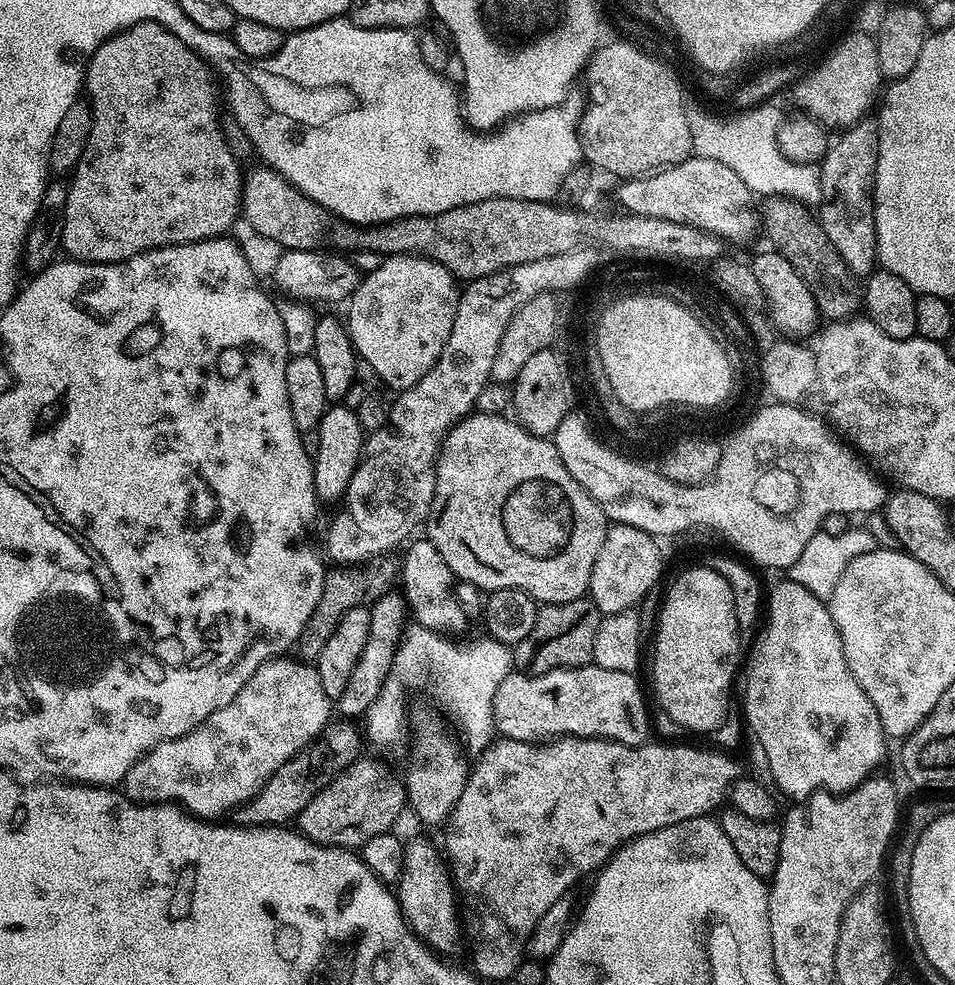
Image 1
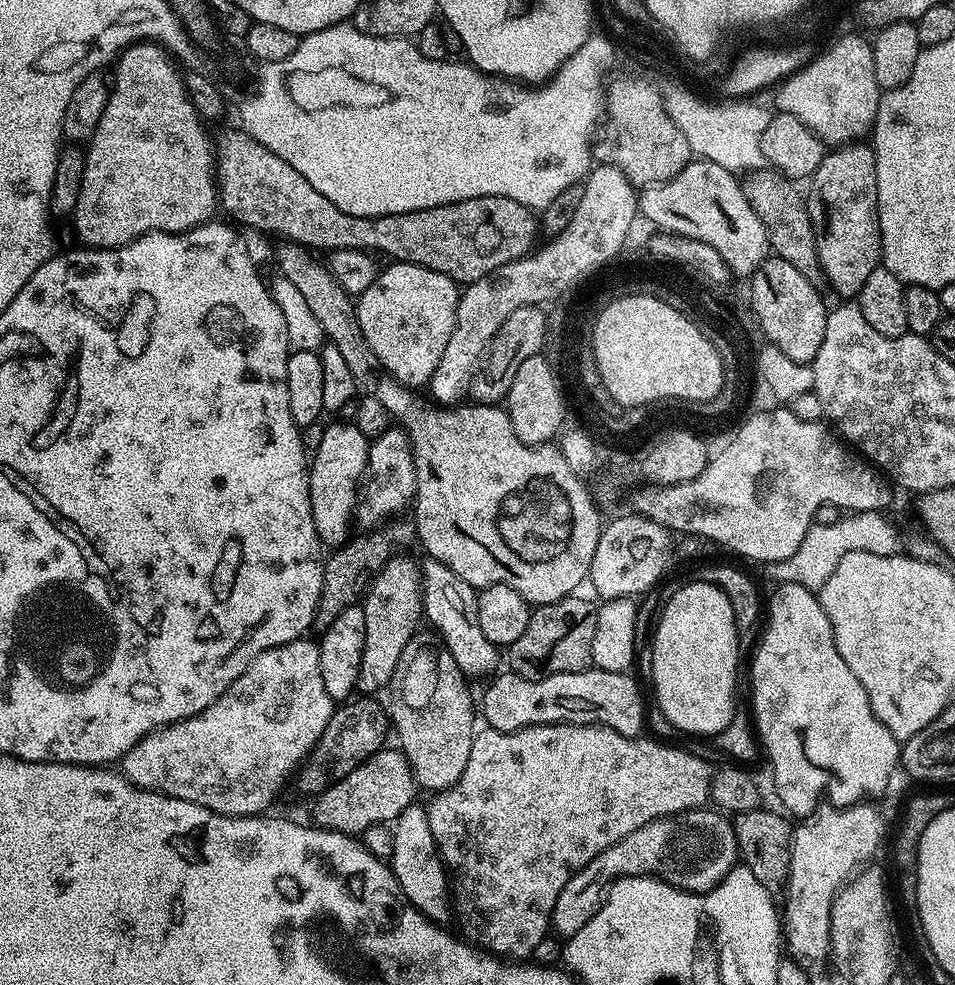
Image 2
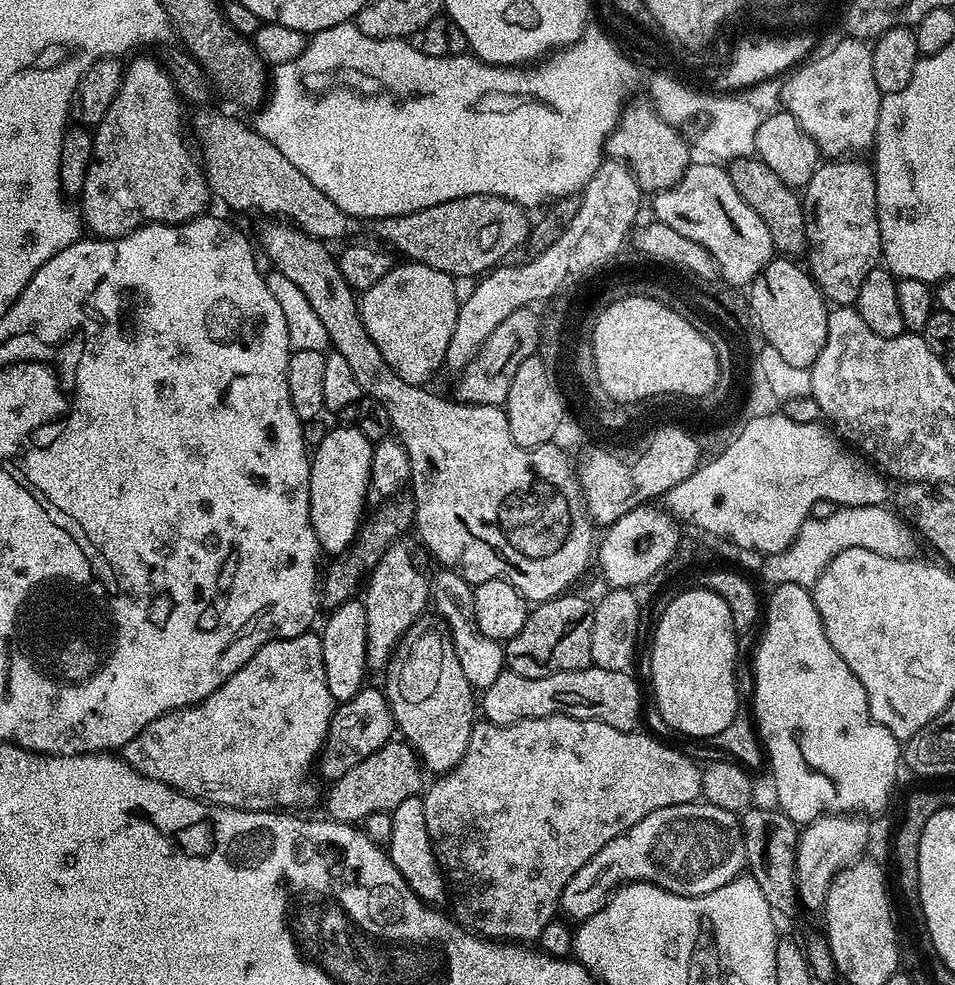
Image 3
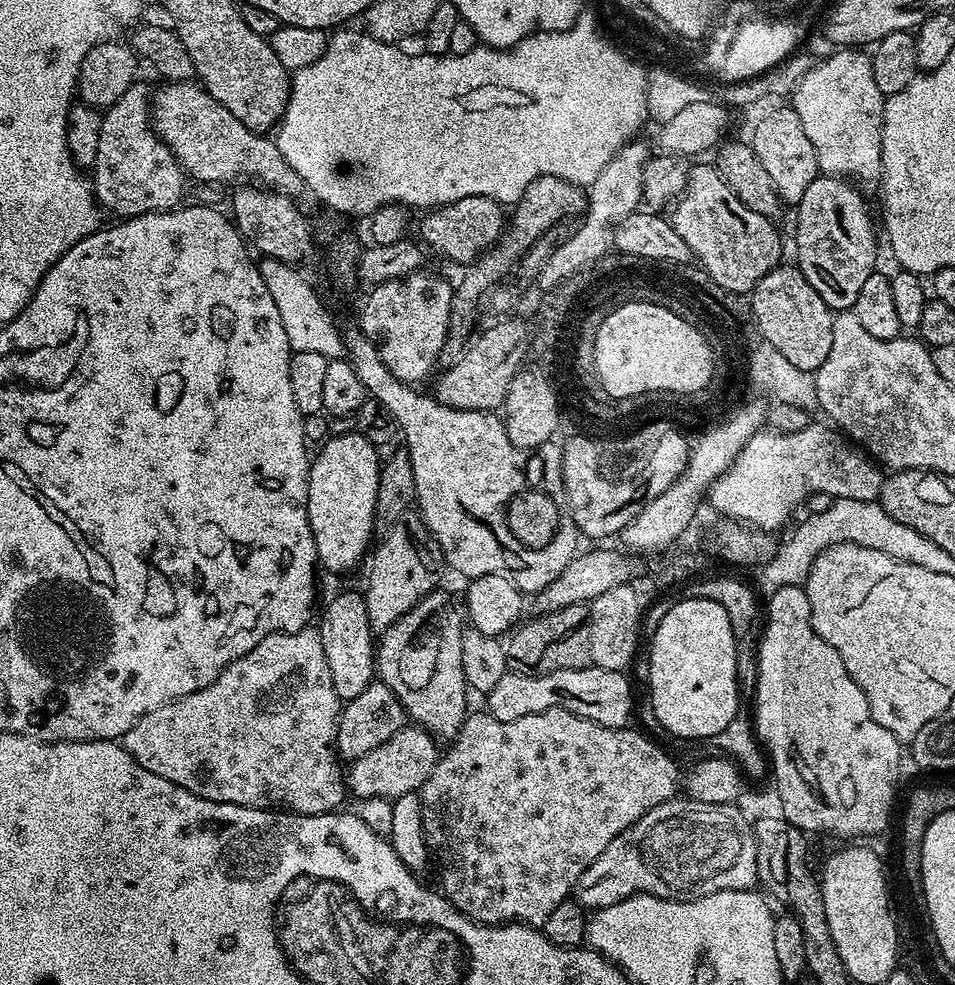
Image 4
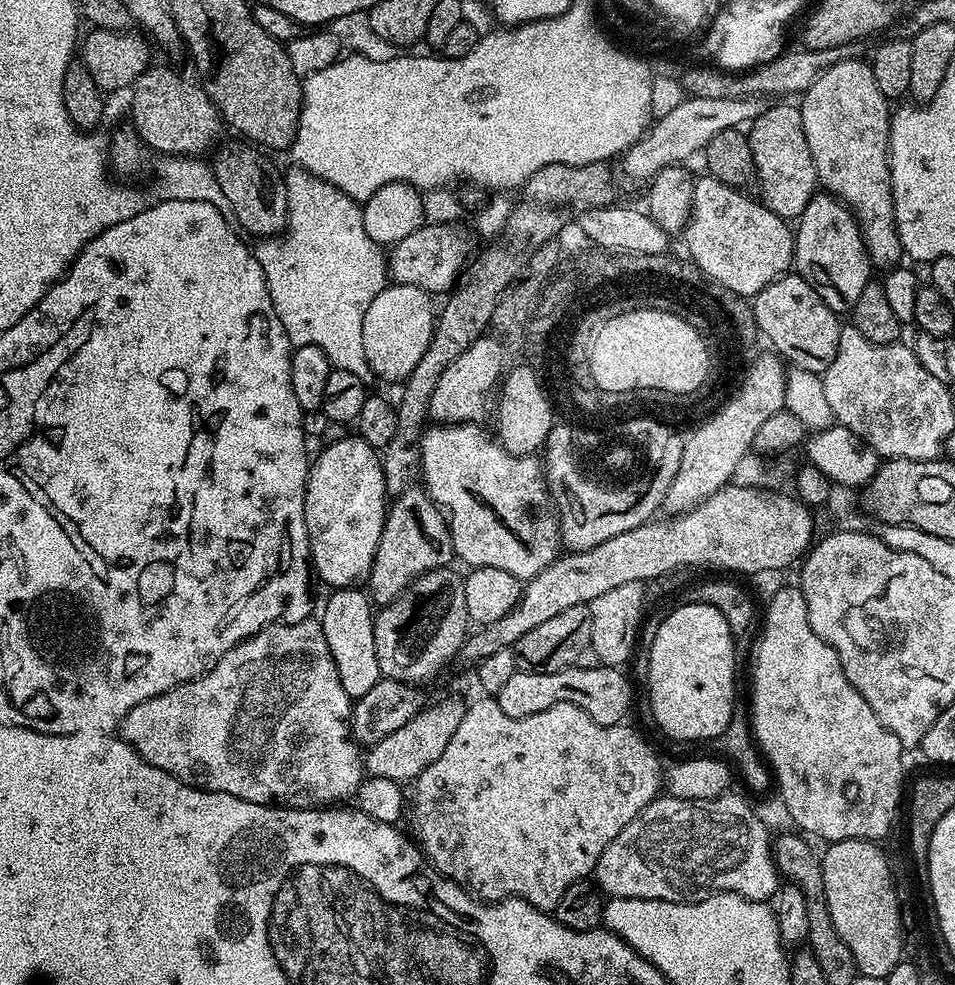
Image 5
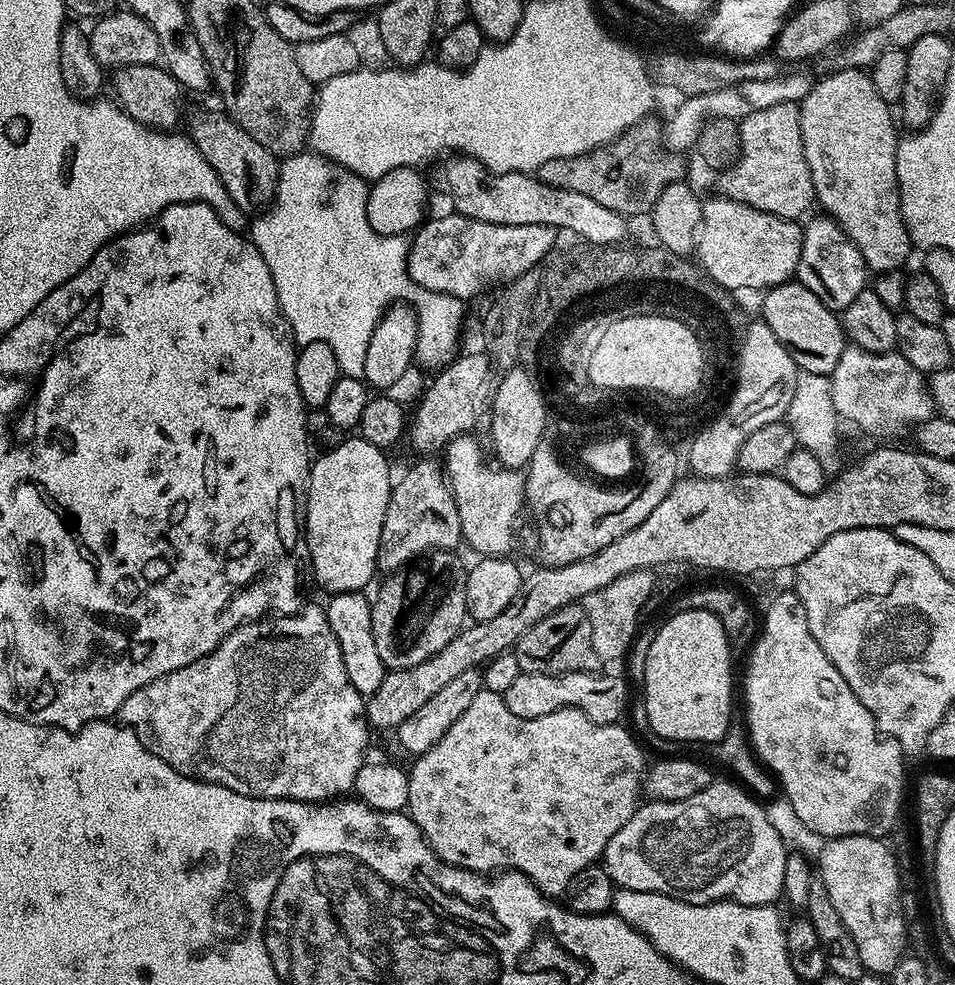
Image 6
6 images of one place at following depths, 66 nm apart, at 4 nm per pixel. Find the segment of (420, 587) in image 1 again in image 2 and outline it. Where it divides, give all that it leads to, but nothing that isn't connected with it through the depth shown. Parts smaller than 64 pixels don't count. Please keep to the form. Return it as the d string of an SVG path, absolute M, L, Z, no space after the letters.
M428 558L422 564L422 595L424 598L424 611L422 613L425 621L432 620L435 631L438 633L443 644L450 650L454 662L465 672L467 677L472 678L474 674L495 671L497 645L482 634L482 626L476 624L476 617L471 611L468 612L459 604L459 588L462 588L461 581L442 562Z

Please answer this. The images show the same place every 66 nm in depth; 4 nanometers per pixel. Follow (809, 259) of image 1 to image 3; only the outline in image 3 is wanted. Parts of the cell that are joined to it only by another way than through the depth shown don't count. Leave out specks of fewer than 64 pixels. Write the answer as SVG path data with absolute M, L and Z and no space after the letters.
M745 158L731 161L728 176L734 182L734 190L742 194L746 206L766 222L766 230L770 230L772 247L777 253L788 258L796 258L807 249L808 235L806 222L808 221L806 209L802 203L802 196L797 189L792 188L770 166L766 166L759 158Z

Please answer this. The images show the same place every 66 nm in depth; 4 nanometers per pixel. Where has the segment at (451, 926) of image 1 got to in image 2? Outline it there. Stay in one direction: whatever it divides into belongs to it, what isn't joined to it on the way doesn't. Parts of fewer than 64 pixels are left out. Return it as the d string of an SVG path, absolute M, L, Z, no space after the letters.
M413 802L402 810L402 814L391 825L394 850L390 857L390 867L400 887L400 895L417 912L433 922L444 922L450 916L450 877L444 860L430 834L428 809L420 802Z

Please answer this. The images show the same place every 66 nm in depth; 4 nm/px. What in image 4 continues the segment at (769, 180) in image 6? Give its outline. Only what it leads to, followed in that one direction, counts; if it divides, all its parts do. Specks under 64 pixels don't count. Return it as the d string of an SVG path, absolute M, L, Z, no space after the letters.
M790 106L761 115L757 120L760 121L750 137L754 154L758 154L762 166L766 166L781 201L785 205L795 206L800 203L802 194L806 194L806 186L810 186L818 175L814 146L810 146L810 138L806 138L806 130L802 130L802 121Z

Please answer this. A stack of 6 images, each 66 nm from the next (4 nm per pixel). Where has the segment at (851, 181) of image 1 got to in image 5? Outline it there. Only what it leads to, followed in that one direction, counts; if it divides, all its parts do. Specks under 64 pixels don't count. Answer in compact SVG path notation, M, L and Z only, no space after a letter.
M817 194L795 221L794 239L794 268L798 275L814 286L818 298L822 298L832 312L851 313L854 302L858 302L858 297L862 295L862 290L866 290L874 273L874 265L864 245L856 215L843 200Z

